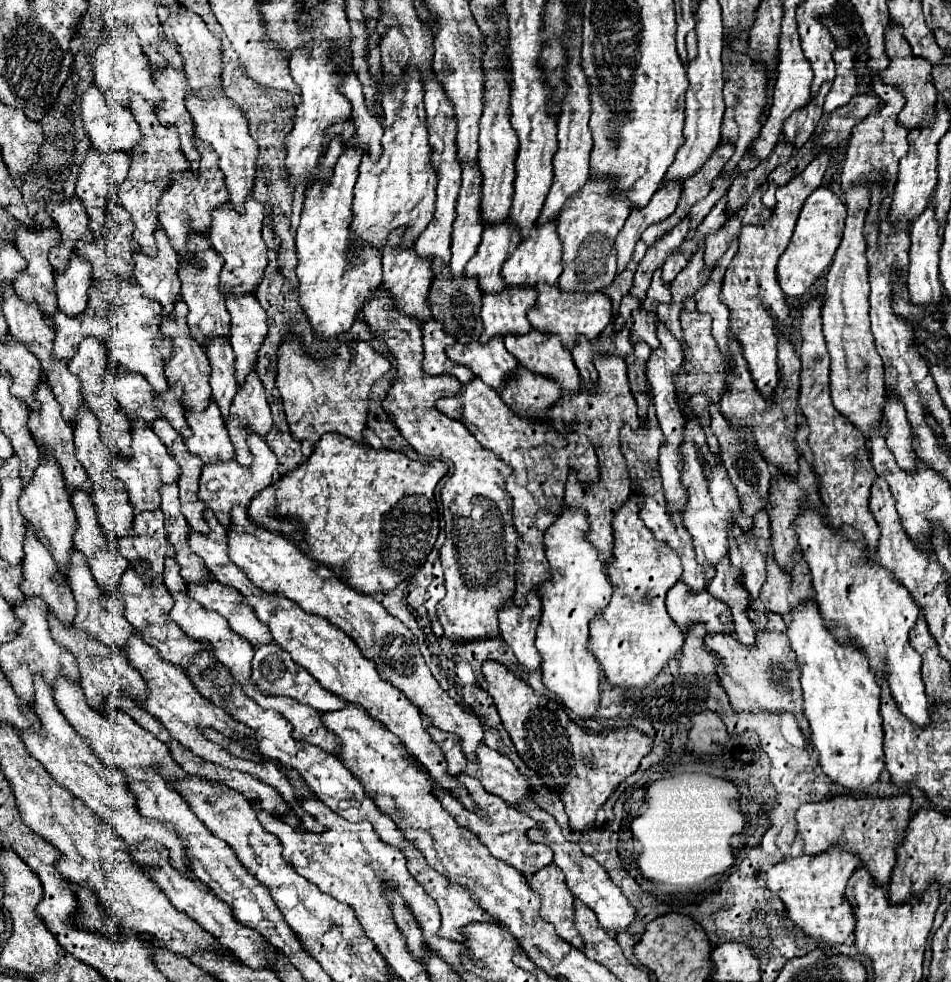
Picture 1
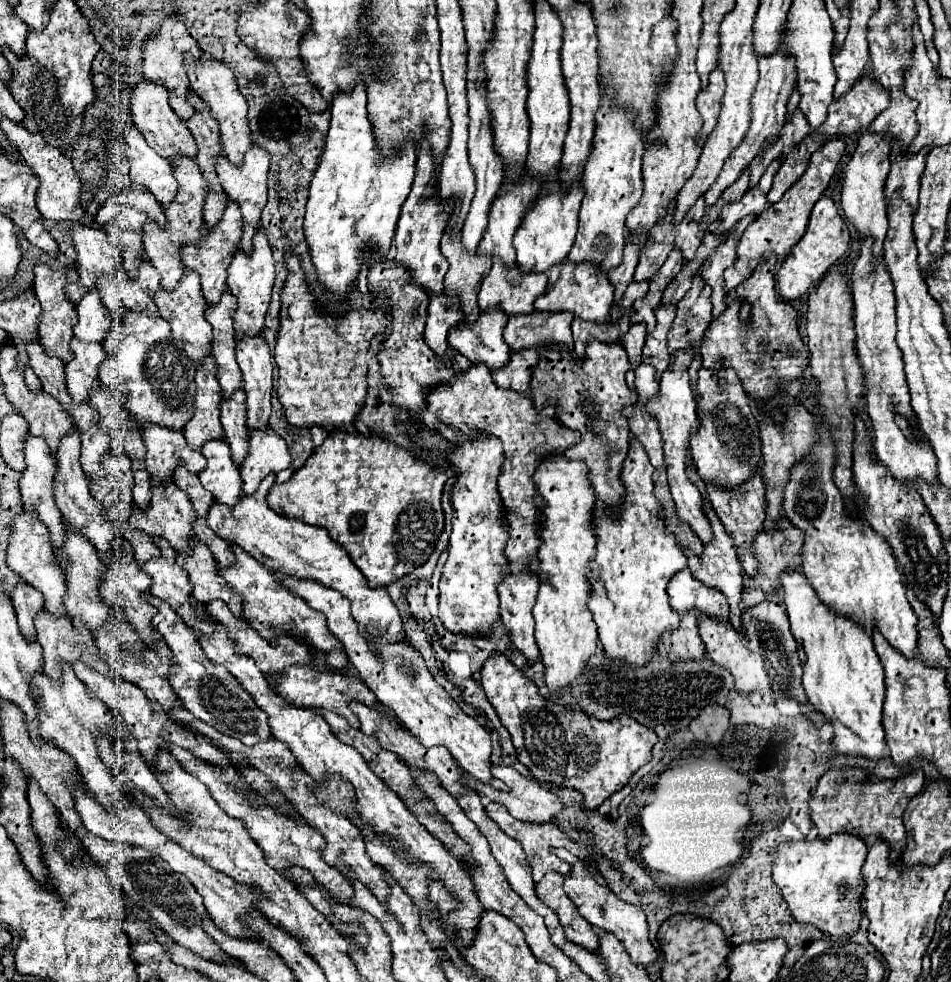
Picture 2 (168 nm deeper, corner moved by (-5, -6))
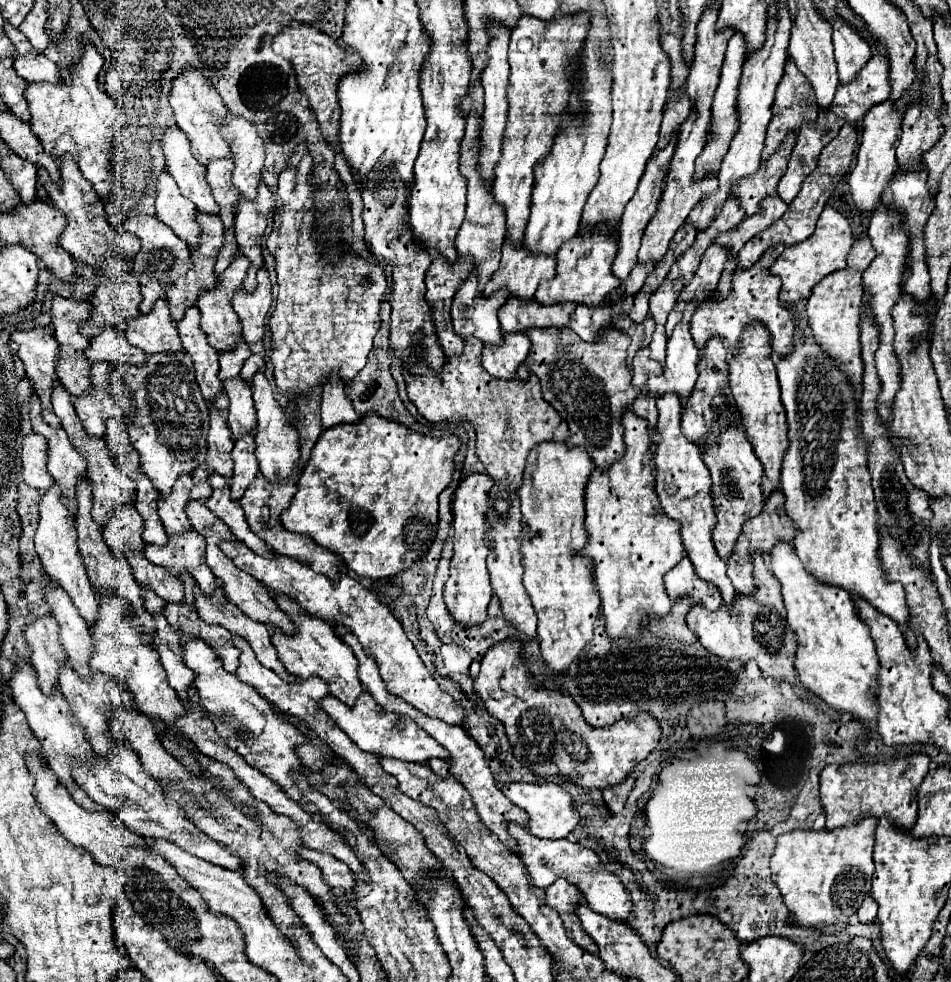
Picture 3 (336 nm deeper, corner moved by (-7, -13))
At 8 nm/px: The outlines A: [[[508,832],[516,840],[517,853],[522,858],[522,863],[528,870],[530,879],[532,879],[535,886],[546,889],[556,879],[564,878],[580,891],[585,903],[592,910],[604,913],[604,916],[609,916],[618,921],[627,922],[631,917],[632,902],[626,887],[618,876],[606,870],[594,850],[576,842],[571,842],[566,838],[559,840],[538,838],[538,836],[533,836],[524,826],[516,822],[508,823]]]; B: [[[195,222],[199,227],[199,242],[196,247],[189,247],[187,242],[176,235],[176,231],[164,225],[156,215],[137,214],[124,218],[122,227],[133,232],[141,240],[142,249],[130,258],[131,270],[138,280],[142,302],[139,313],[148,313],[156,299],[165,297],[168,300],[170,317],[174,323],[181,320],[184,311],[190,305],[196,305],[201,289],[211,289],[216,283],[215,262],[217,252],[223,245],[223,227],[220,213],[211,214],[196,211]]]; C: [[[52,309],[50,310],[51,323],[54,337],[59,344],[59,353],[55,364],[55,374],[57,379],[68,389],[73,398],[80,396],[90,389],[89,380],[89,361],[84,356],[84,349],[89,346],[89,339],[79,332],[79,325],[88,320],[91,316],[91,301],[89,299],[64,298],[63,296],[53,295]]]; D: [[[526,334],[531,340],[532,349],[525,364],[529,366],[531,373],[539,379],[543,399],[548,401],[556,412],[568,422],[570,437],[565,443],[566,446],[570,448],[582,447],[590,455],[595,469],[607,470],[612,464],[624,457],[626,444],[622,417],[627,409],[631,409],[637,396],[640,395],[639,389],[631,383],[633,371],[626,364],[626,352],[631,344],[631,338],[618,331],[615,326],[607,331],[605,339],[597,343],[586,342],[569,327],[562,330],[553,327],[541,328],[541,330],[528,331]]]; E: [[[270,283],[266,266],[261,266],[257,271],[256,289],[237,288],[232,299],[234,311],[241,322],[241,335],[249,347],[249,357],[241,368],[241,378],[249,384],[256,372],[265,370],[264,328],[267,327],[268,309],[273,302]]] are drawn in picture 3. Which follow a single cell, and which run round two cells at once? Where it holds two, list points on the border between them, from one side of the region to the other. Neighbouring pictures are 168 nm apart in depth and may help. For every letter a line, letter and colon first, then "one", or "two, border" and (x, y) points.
A: one
B: two, border (189, 247), (191, 265), (180, 277), (164, 287), (165, 297)
C: one
D: one
E: one

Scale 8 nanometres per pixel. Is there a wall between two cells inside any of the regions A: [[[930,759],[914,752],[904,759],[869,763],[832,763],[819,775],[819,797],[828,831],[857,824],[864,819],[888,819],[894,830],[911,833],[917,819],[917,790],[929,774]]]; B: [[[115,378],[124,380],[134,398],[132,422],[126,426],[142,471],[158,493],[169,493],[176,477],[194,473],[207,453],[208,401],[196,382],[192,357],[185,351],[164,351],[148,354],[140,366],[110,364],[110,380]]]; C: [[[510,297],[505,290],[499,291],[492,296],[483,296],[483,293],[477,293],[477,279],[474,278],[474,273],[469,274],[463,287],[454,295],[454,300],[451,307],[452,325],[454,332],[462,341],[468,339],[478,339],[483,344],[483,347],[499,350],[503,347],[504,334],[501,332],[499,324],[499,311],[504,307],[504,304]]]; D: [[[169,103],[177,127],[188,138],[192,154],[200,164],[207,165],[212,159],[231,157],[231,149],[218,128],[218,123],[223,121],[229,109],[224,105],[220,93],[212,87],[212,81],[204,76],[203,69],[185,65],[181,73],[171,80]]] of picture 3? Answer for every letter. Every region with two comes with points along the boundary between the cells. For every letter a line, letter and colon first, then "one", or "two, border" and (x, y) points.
A: one
B: one
C: one
D: one

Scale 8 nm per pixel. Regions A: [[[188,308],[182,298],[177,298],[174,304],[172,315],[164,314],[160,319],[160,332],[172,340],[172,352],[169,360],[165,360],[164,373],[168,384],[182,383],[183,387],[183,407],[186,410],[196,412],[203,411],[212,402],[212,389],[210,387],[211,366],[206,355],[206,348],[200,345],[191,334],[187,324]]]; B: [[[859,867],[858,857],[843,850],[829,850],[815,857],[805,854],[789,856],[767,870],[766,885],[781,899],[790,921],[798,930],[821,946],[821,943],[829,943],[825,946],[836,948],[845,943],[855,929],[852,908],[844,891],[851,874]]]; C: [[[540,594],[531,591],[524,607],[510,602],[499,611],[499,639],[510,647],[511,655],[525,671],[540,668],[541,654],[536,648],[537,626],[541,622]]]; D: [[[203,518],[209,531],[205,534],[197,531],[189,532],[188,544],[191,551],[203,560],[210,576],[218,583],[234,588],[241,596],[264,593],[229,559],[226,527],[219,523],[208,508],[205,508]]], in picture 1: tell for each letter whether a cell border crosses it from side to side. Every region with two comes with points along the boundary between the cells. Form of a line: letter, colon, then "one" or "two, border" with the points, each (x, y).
A: one
B: one
C: one
D: one

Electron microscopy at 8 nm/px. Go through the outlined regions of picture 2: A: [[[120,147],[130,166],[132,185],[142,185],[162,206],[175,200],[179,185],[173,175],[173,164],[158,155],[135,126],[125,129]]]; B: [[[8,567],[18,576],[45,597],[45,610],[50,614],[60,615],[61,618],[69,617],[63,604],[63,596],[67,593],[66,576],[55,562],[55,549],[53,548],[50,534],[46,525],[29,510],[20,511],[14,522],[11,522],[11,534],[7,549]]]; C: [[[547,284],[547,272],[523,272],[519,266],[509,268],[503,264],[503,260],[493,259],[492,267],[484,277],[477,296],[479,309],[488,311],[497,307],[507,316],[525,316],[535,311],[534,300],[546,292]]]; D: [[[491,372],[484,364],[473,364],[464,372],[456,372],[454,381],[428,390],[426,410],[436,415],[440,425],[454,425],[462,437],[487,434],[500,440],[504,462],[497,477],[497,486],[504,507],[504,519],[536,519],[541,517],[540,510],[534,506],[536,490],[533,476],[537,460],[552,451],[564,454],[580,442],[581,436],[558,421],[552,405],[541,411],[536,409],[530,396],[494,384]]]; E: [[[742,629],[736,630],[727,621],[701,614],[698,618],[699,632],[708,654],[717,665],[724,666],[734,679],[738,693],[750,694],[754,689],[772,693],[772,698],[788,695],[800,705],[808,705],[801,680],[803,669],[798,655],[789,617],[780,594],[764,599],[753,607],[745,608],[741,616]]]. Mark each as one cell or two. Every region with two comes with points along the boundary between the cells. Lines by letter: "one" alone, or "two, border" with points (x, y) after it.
A: one
B: one
C: one
D: one
E: one

